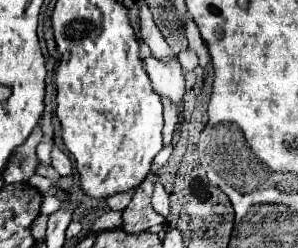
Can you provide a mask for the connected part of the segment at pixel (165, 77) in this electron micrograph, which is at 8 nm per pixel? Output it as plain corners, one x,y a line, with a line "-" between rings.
147,58
145,60
145,70
151,78
153,90
159,96
169,98
173,104
181,106
181,98
183,98
183,76
179,76
179,64
171,62
165,64
157,58

